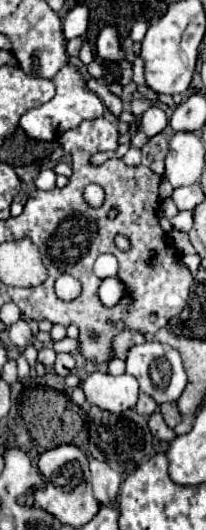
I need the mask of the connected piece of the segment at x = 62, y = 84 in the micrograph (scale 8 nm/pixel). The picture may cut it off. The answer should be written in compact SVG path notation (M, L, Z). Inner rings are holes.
M68 63L66 67L62 67L62 69L54 75L52 81L54 81L54 85L56 85L56 95L54 95L48 103L44 103L44 105L40 105L40 107L36 107L36 109L30 109L30 111L20 119L20 127L22 127L24 133L26 133L30 139L34 139L34 141L52 141L52 139L58 139L62 133L66 133L68 129L78 127L82 121L102 117L102 113L104 113L104 103L102 103L102 99L100 99L94 91L90 91L90 89L86 87L86 81L84 81L82 73L80 73L74 65Z

